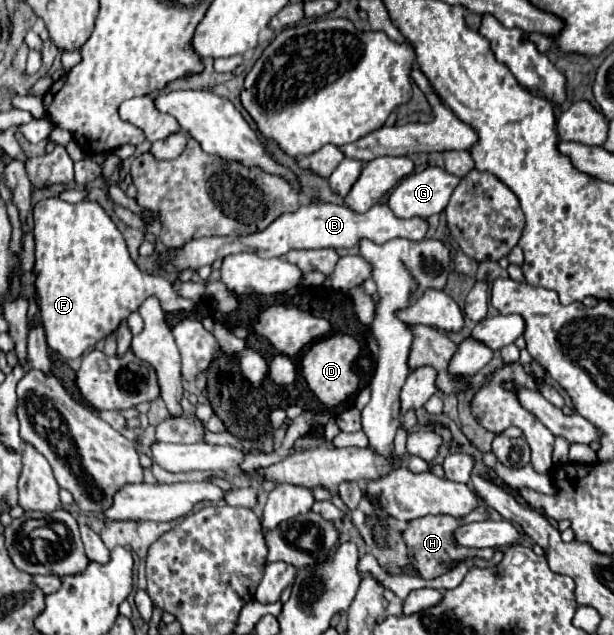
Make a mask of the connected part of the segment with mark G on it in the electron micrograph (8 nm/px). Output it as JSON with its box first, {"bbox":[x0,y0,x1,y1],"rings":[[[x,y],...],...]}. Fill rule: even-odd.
{"bbox":[388,167,460,217],"rings":[[[426,167],[420,173],[412,173],[402,179],[390,193],[388,207],[396,217],[430,217],[444,211],[448,199],[454,191],[454,185],[460,183],[460,177],[448,173],[442,167]]]}

